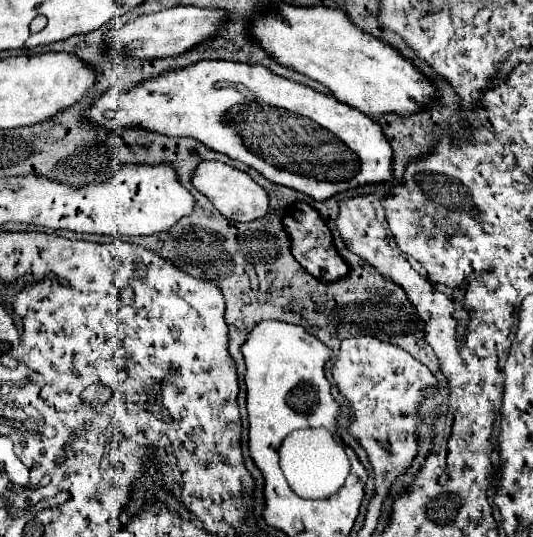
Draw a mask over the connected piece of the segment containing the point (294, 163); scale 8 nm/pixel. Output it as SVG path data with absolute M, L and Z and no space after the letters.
M199 61L187 69L169 71L149 79L131 91L111 87L93 103L85 117L105 129L143 127L169 137L199 139L209 149L253 167L265 179L301 191L315 201L327 201L337 193L393 179L393 149L377 121L349 105L343 105L333 95L325 95L301 83L279 77L263 65Z

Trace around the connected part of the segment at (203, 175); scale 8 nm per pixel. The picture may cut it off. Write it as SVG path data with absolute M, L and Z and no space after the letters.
M221 161L199 163L191 183L199 191L203 191L225 217L229 217L233 221L255 221L269 213L269 195L265 193L267 189L263 189L249 173L239 171L227 163L221 163Z

